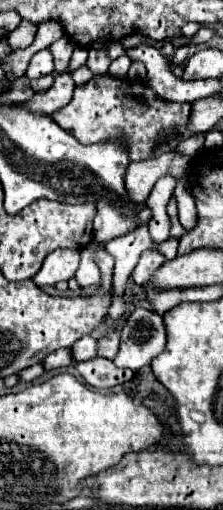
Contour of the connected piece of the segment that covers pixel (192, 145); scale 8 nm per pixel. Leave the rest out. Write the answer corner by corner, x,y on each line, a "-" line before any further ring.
196,134
192,138
186,138
186,140
180,140
176,150
180,154
186,154
186,156
196,156
204,146
204,134

